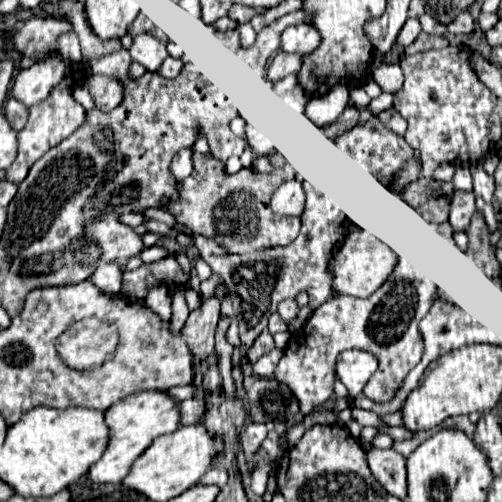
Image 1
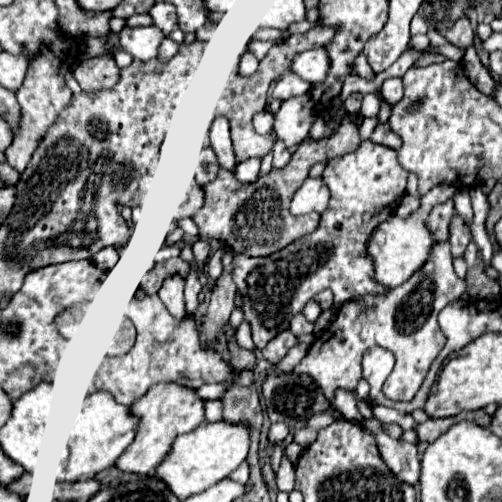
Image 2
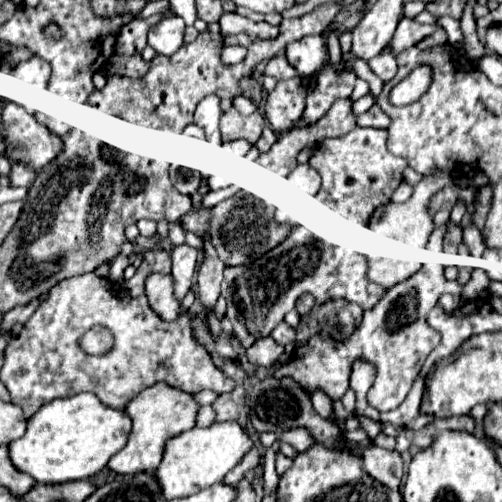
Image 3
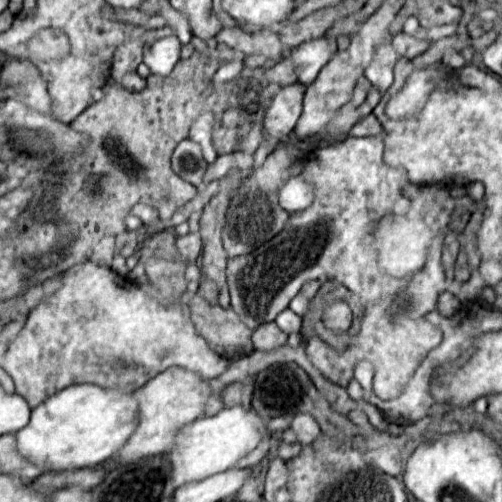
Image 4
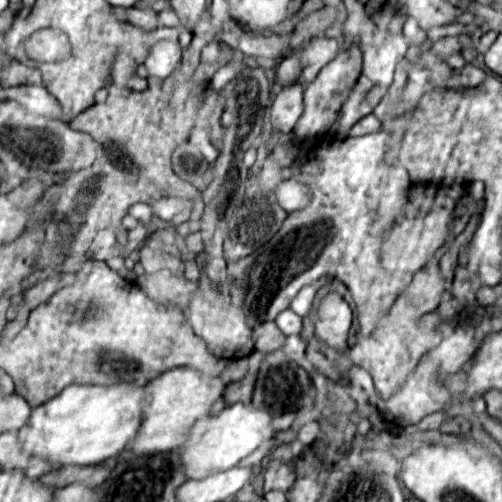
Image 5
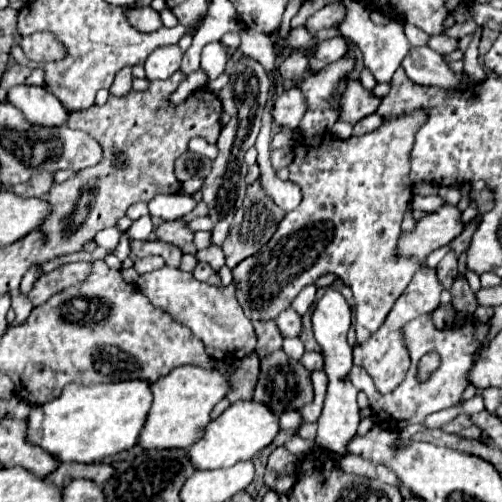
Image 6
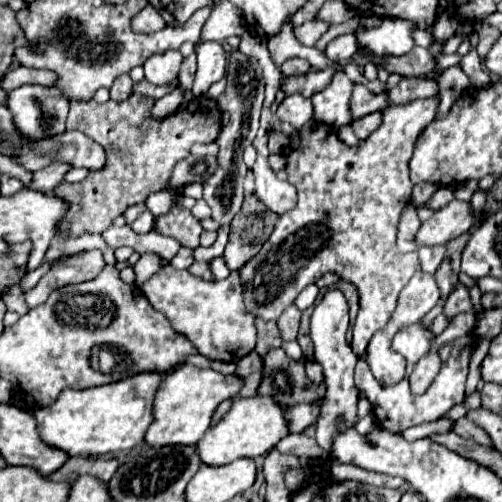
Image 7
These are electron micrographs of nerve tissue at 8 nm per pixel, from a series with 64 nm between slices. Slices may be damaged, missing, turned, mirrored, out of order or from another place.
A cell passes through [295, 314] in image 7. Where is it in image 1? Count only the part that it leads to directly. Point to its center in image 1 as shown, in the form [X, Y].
[275, 322]

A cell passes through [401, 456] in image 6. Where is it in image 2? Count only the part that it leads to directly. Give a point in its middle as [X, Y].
[468, 477]

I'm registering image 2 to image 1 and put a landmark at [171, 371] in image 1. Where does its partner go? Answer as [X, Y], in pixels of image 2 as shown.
[183, 371]

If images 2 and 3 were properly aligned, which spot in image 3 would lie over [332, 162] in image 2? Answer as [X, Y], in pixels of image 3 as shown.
[323, 146]

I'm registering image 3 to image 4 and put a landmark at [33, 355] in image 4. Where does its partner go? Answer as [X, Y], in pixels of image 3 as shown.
[30, 365]

